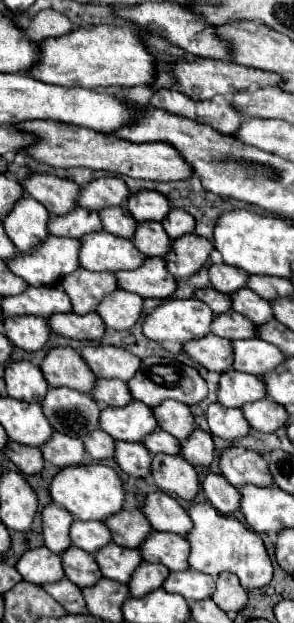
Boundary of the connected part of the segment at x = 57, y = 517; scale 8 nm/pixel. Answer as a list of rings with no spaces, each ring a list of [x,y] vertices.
[[[50,503],[42,509],[42,537],[44,545],[50,551],[62,553],[72,545],[72,541],[68,539],[68,527],[72,525],[72,521],[72,515],[56,503]]]

